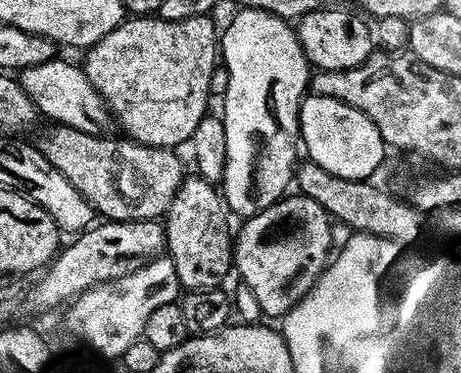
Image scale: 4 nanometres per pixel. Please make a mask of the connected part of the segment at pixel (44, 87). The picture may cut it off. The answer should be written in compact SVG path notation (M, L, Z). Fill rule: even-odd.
M55 57L44 61L44 65L32 65L20 72L20 82L24 93L32 97L39 116L50 118L51 124L63 123L66 127L80 129L84 133L101 135L112 123L106 102L96 93L96 89L86 76L85 70L66 59Z

